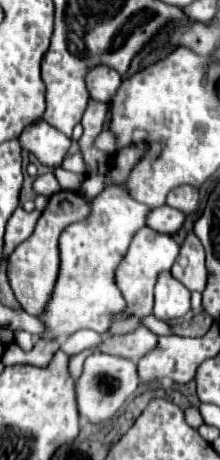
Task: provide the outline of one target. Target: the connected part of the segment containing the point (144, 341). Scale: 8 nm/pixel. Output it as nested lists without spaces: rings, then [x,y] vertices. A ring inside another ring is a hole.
[[[140,327],[124,337],[104,337],[98,349],[116,357],[138,361],[140,357],[150,353],[156,345],[158,345],[158,337],[148,327]]]

